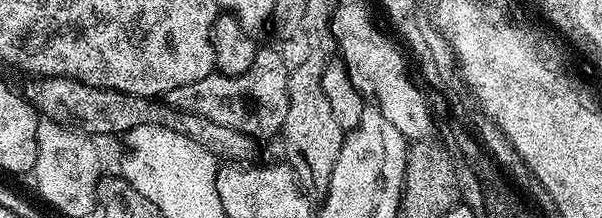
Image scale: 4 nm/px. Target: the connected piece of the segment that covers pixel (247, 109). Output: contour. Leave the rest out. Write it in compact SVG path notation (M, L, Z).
M261 48L251 68L242 74L208 74L203 80L191 80L191 84L171 88L171 92L163 95L163 101L180 114L203 116L203 120L223 124L223 128L235 128L235 132L246 134L251 139L276 139L287 120L289 71L290 67L285 66L279 51Z

